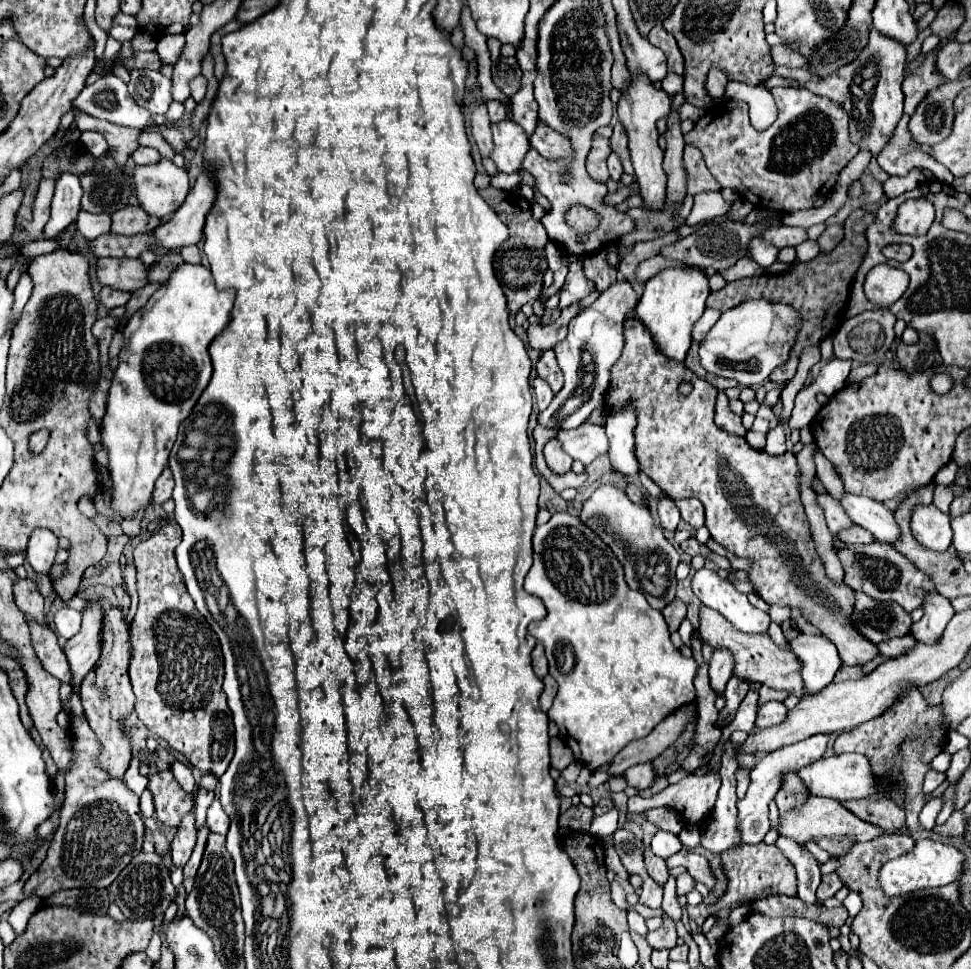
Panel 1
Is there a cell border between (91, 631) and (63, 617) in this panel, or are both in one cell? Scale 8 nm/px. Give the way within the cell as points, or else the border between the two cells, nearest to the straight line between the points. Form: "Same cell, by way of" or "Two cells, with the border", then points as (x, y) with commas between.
Two cells, with the border (68, 640), (71, 639), (71, 637), (77, 635), (77, 633), (79, 633), (79, 631), (81, 630), (82, 613)

